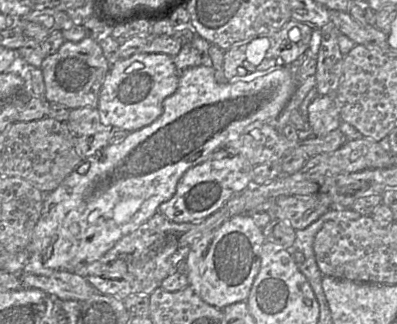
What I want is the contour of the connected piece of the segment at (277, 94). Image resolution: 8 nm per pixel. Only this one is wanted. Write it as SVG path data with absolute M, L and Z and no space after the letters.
M294 65L279 68L251 81L219 83L212 66L196 66L180 73L174 94L163 101L162 114L151 124L133 132L117 143L110 143L94 155L83 158L62 183L45 194L43 208L30 243L26 247L26 273L50 275L54 270L74 272L76 266L102 257L126 236L158 212L158 207L175 193L178 181L191 167L205 161L217 150L255 122L273 123L296 89Z

